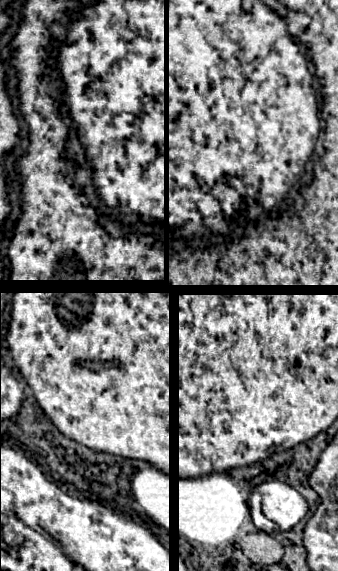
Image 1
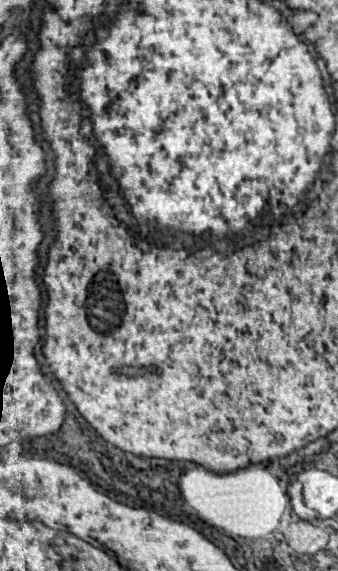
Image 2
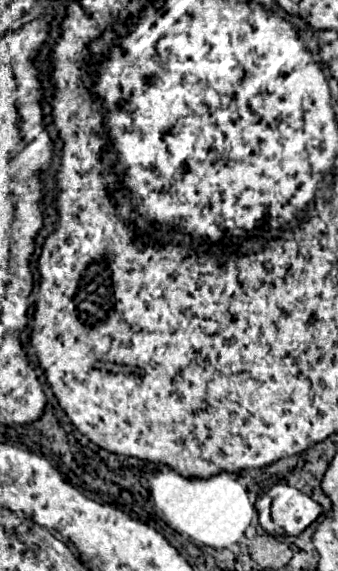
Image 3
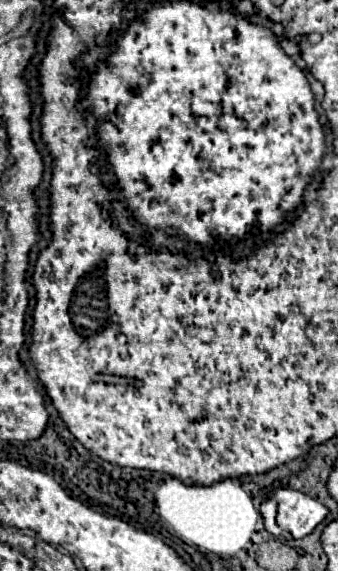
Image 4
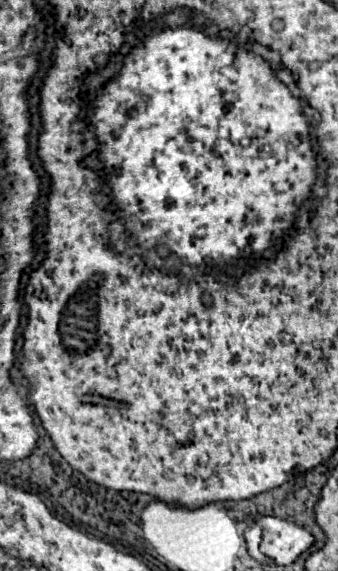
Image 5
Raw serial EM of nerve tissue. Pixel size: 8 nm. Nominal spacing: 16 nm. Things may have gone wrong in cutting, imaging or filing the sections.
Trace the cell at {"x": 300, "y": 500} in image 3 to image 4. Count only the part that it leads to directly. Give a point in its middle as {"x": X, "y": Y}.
{"x": 300, "y": 514}

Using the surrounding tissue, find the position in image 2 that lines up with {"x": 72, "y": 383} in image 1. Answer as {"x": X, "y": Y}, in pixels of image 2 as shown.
{"x": 111, "y": 391}

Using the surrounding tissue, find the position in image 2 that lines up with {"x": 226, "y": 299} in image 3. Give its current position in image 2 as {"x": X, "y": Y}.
{"x": 235, "y": 291}

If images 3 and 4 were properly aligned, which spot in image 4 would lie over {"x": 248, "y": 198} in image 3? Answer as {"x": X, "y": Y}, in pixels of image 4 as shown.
{"x": 239, "y": 204}

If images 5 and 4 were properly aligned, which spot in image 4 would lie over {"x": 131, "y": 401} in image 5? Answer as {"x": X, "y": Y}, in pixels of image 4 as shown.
{"x": 143, "y": 379}

